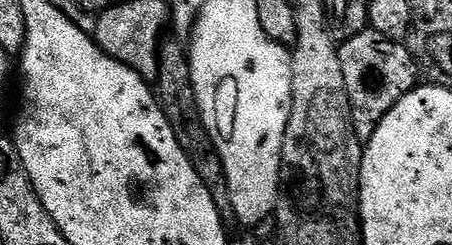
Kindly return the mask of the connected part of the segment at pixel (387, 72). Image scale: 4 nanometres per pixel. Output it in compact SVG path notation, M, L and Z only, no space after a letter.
M372 31L348 38L339 48L339 63L343 67L349 109L353 112L353 129L365 139L377 130L387 111L391 111L403 95L419 84L417 63L408 48L402 42L392 41Z

